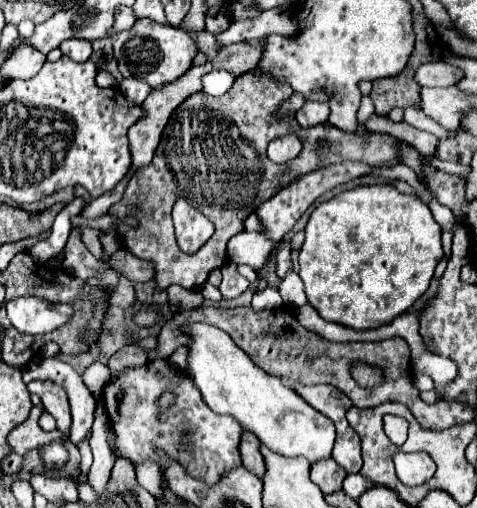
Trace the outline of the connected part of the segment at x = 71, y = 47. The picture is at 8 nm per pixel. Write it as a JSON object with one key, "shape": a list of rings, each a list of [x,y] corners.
{"shape":[[[65,40],[59,48],[75,62],[85,62],[91,56],[91,42],[87,40]]]}

